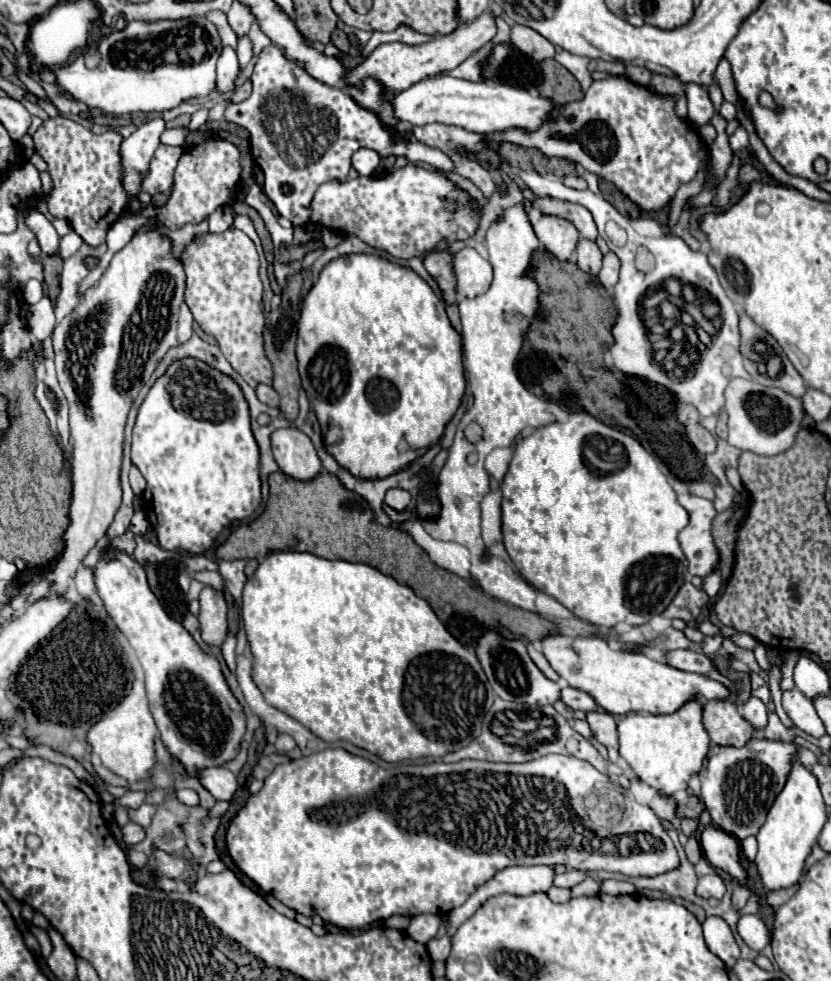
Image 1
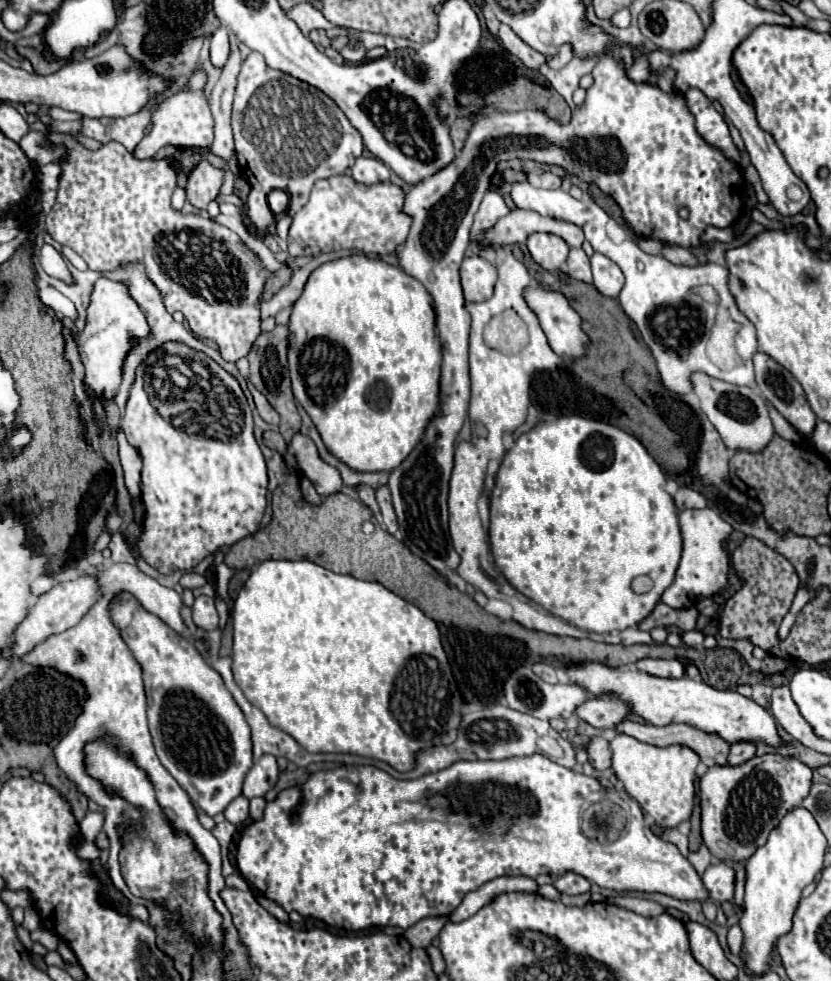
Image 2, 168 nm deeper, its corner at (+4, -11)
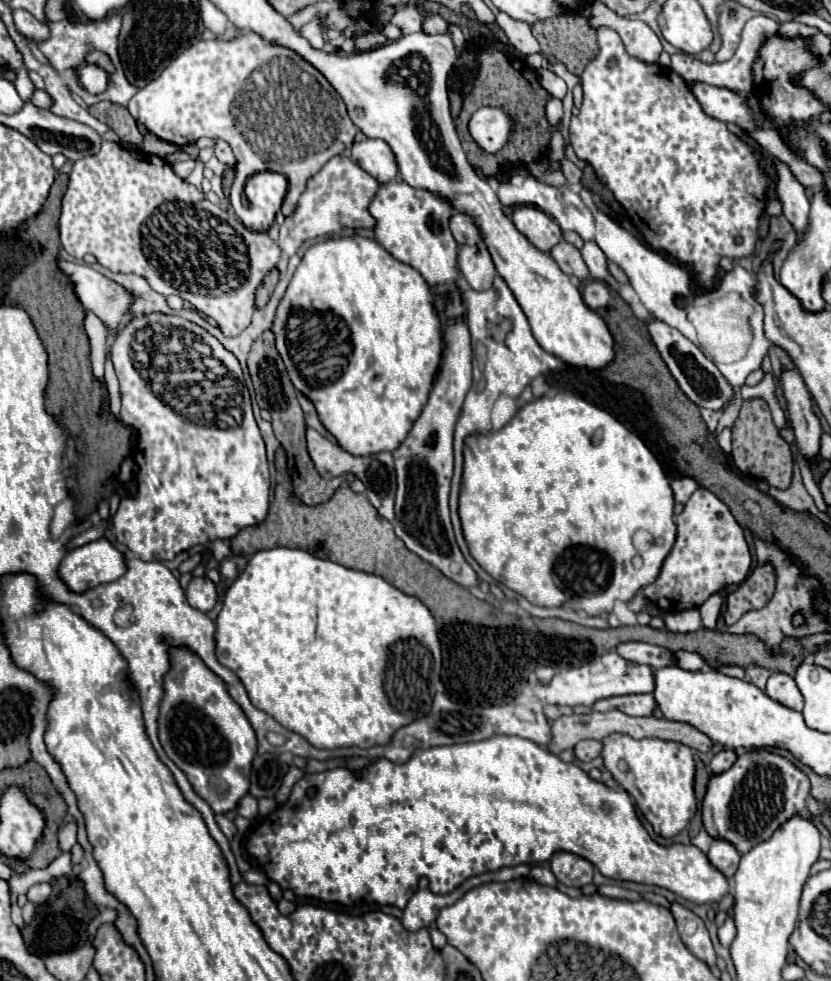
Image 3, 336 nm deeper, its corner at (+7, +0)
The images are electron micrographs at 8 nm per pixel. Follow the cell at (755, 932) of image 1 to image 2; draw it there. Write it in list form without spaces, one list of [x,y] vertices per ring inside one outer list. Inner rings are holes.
[[[738,925],[730,927],[728,931],[728,945],[730,945],[730,951],[734,955],[740,955],[742,953],[742,945],[744,945],[744,937],[742,937],[742,929]]]

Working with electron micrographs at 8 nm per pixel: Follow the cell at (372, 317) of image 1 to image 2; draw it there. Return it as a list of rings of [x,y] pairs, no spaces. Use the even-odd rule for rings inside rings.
[[[350,255],[336,261],[328,261],[320,265],[308,279],[302,295],[292,307],[290,315],[290,349],[288,349],[288,371],[292,379],[292,389],[296,401],[306,409],[310,419],[314,421],[326,449],[340,461],[344,461],[350,469],[356,471],[392,471],[424,437],[424,429],[428,421],[436,417],[436,409],[440,409],[440,337],[436,333],[436,317],[432,309],[432,297],[424,289],[420,281],[406,275],[402,269],[384,263],[382,259],[368,259],[366,255]]]

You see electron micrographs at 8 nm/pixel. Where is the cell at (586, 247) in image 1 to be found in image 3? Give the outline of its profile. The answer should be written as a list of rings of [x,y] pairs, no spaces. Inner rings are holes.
[[[561,240],[557,246],[553,246],[551,256],[553,256],[553,260],[559,264],[559,268],[565,274],[575,276],[575,278],[581,278],[581,280],[589,276],[589,270],[585,266],[583,258],[581,258],[581,252],[573,244]]]

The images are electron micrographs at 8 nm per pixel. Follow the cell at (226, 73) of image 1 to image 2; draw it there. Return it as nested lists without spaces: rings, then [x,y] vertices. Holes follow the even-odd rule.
[[[218,27],[214,33],[212,33],[212,45],[210,45],[210,57],[212,57],[212,65],[214,67],[224,67],[226,61],[228,61],[228,29],[226,27]]]

